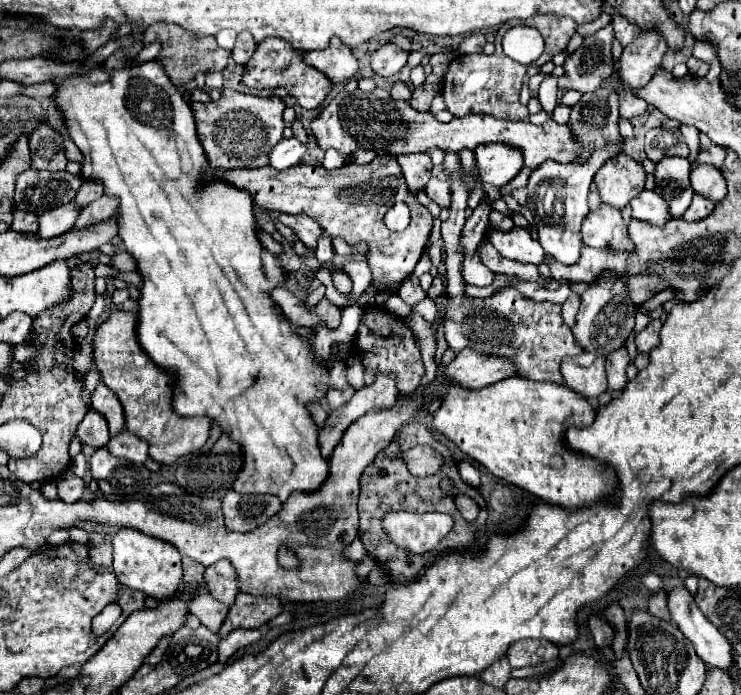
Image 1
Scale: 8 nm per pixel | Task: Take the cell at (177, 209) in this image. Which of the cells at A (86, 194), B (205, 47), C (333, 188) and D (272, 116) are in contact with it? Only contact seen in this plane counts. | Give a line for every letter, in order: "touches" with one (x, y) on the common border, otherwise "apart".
A: touches (95, 182)
B: touches (169, 76)
C: touches (232, 184)
D: touches (197, 133)

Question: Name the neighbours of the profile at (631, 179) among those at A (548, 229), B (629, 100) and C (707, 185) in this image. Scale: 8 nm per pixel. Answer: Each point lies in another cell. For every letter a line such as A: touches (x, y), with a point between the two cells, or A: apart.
A: touches (603, 163)
B: apart
C: apart

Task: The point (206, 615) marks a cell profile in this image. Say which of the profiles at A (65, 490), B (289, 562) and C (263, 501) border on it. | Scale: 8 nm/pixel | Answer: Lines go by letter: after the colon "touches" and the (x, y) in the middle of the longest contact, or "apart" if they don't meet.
A: apart
B: apart
C: apart

